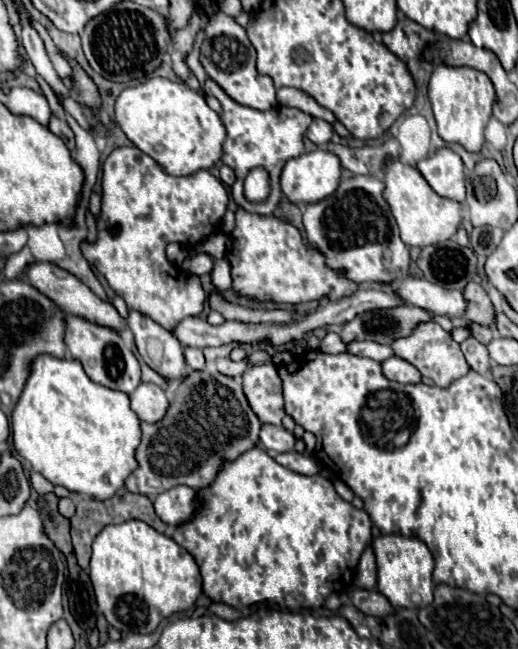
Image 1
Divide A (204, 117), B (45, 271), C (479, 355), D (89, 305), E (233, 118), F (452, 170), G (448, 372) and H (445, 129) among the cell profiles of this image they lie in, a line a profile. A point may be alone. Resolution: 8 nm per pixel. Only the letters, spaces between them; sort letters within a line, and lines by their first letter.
A
B D
C
E
F
G
H

